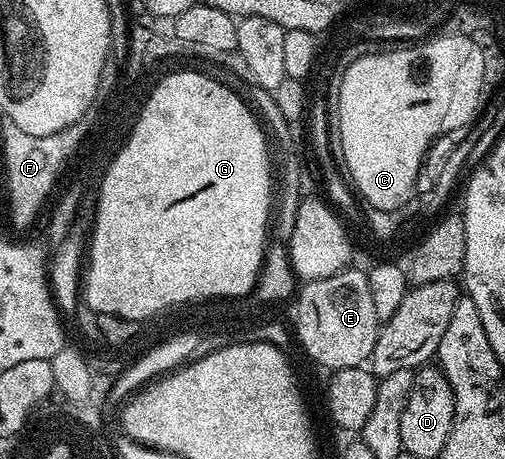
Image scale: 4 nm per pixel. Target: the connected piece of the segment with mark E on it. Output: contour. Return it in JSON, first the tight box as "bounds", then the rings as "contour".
{"bounds":[296,265,379,372],"contour":[[[350,265],[331,277],[310,279],[296,292],[297,303],[297,339],[301,347],[321,367],[329,367],[330,372],[348,367],[359,367],[370,362],[379,330],[379,320],[371,298],[371,285],[364,270],[356,271]]]}

